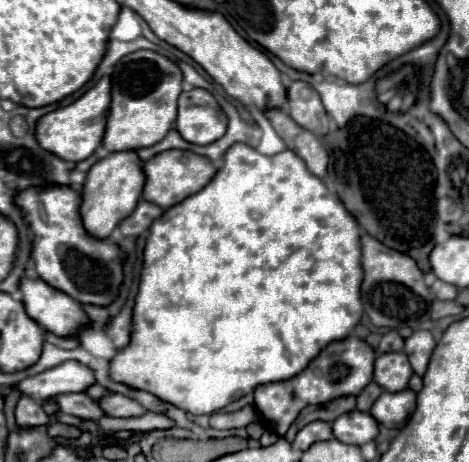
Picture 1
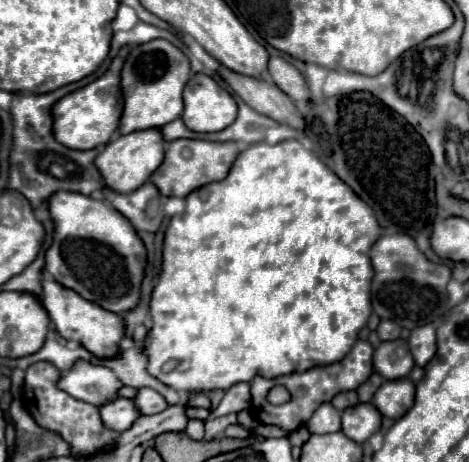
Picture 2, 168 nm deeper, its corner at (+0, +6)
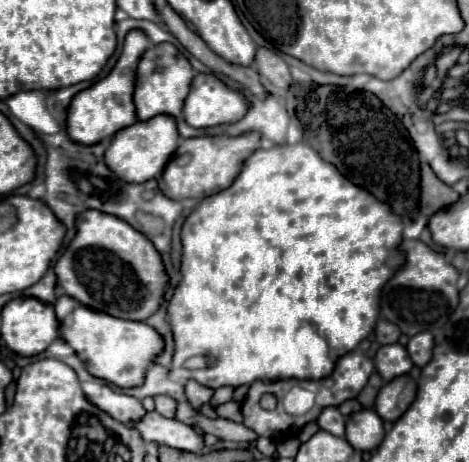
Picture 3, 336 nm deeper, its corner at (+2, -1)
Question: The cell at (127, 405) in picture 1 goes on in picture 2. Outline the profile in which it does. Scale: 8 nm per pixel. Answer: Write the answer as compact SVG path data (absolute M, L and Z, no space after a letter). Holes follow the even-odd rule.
M140 389L138 397L134 399L138 409L142 411L142 415L154 415L154 413L162 413L168 403L164 401L164 397L160 393L156 393L154 389Z

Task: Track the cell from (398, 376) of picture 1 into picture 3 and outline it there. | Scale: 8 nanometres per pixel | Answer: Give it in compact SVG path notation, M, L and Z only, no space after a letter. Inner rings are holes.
M388 344L388 346L382 346L378 352L376 352L376 370L378 374L390 382L402 374L408 374L410 368L412 368L412 360L406 352L404 346L400 344Z

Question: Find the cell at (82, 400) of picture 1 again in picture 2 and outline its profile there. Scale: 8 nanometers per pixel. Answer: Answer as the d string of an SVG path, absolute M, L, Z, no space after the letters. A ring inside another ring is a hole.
M116 399L112 403L106 403L100 407L100 415L106 427L110 427L112 431L126 431L132 427L132 423L136 421L136 417L140 417L140 411L136 409L136 401L134 399Z

